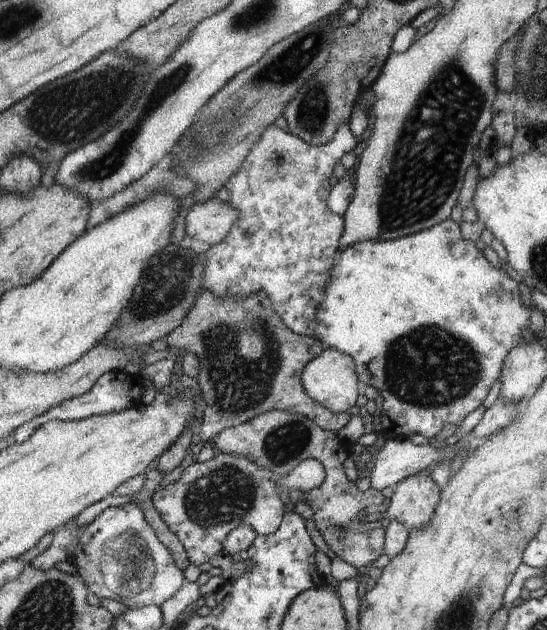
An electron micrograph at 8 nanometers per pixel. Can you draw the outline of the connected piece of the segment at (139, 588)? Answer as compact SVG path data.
M135 503L104 510L90 525L81 528L79 536L74 547L78 574L85 580L89 591L100 598L122 603L130 609L160 607L186 582L183 571L176 566L168 548L155 536L142 510Z

